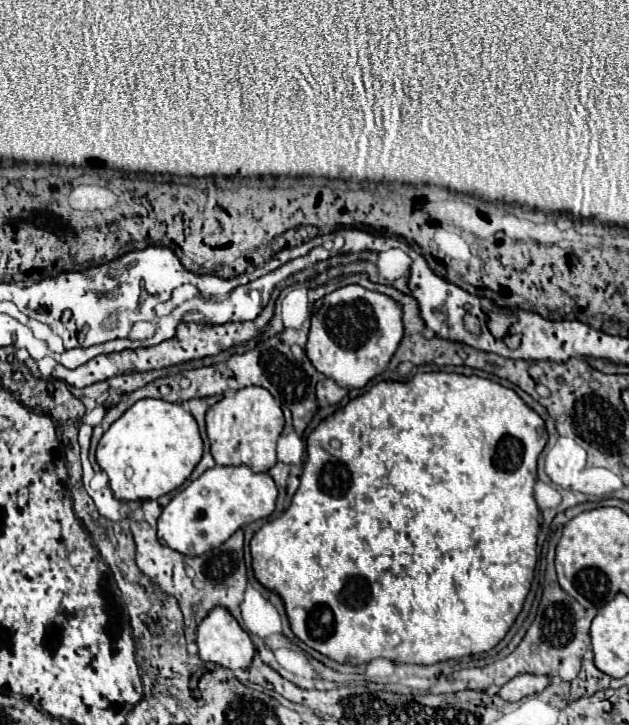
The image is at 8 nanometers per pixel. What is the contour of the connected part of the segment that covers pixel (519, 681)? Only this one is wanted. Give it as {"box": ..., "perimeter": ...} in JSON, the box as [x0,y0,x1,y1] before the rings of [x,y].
{"box":[499,674,551,702],"perimeter":[[[521,674],[521,676],[515,676],[513,680],[509,680],[501,690],[499,690],[499,696],[507,702],[517,702],[525,696],[531,696],[531,694],[539,694],[547,688],[547,684],[551,682],[551,676],[549,674]]]}

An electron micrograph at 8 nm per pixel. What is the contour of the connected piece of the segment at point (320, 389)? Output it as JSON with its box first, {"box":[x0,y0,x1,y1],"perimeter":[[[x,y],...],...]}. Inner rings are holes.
{"box":[317,378,347,406],"perimeter":[[[321,378],[317,382],[317,400],[321,406],[335,406],[347,396],[347,390],[335,384],[331,378]]]}

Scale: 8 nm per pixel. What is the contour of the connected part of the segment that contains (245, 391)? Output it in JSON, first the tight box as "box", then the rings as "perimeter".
{"box":[207,386,283,472],"perimeter":[[[245,386],[225,394],[207,410],[207,436],[211,454],[219,466],[247,464],[255,472],[267,472],[275,466],[275,444],[283,430],[283,412],[269,390],[261,386]]]}

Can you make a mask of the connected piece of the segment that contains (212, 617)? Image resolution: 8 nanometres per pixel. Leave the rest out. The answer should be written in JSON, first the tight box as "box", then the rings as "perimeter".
{"box":[197,606,255,670],"perimeter":[[[223,606],[213,608],[197,628],[199,656],[231,670],[247,668],[255,656],[249,634],[239,626],[231,612]]]}

